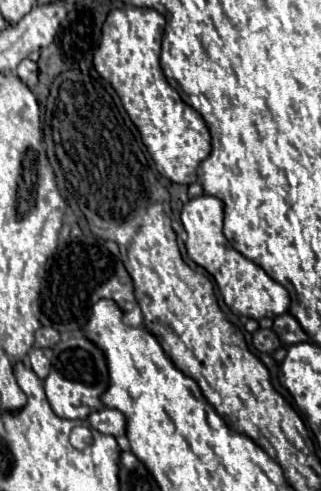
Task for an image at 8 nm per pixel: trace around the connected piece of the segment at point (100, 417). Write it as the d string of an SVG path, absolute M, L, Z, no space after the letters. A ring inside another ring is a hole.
M102 408L98 412L92 412L88 416L88 422L92 428L96 428L102 434L110 436L124 436L126 434L126 418L122 412L112 408Z

